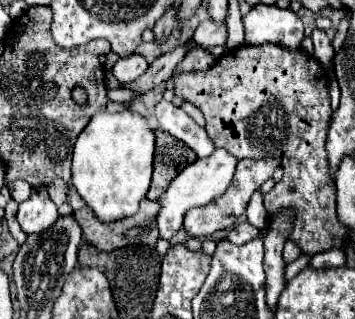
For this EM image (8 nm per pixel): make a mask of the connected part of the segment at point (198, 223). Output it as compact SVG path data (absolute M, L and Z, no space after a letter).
M240 160L236 166L232 184L220 198L212 200L208 206L188 210L188 214L184 216L184 230L188 232L188 236L202 238L202 236L212 236L218 230L230 228L246 212L246 204L248 204L250 196L254 194L254 190L258 190L268 178L272 178L272 172L278 164L280 164L278 160Z

